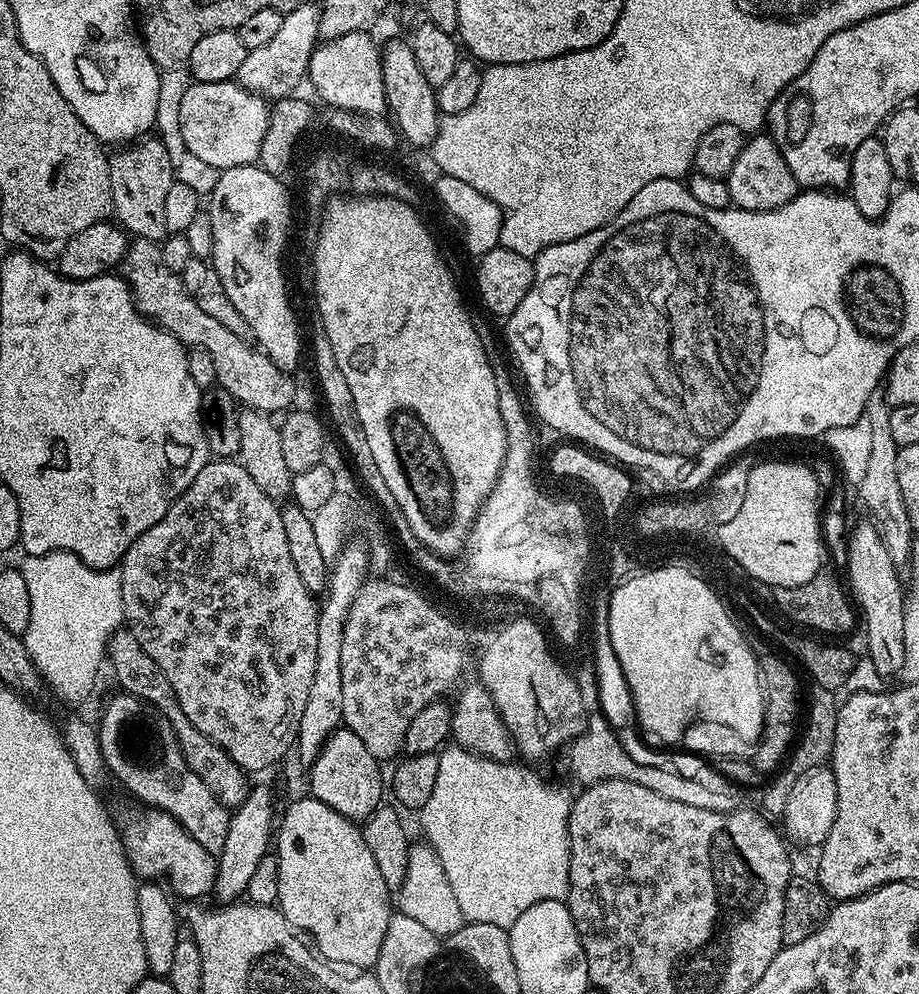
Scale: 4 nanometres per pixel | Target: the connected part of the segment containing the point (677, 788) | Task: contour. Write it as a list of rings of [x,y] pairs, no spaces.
[[[599,714],[589,715],[586,727],[580,735],[569,740],[563,749],[564,768],[580,783],[580,786],[606,782],[607,780],[625,780],[646,786],[646,790],[654,790],[654,794],[662,794],[662,798],[671,798],[674,802],[686,802],[686,806],[698,806],[698,810],[714,810],[715,812],[735,812],[741,807],[740,788],[732,780],[727,780],[720,772],[712,772],[707,776],[700,772],[697,776],[683,776],[680,770],[658,770],[658,766],[642,766],[622,750],[622,742],[616,731]]]

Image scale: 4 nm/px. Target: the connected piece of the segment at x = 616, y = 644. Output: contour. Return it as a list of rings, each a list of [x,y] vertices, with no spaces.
[[[672,568],[632,575],[615,587],[608,601],[610,652],[622,666],[622,674],[630,686],[637,725],[649,737],[657,736],[668,744],[675,740],[677,743],[689,724],[699,720],[728,726],[749,742],[759,740],[764,728],[765,704],[760,662],[747,638],[740,633],[741,625],[715,589],[686,570]]]

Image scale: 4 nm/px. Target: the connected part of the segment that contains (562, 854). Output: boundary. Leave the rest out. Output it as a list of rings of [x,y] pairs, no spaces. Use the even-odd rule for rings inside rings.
[[[448,746],[439,753],[438,779],[434,782],[434,794],[426,802],[424,808],[419,809],[420,824],[424,827],[423,839],[429,848],[438,854],[442,862],[442,870],[446,870],[446,878],[450,878],[450,886],[454,889],[454,898],[458,898],[458,907],[462,909],[465,921],[490,922],[490,926],[512,928],[518,917],[530,910],[534,902],[543,900],[564,900],[568,894],[568,879],[570,878],[570,842],[568,841],[568,819],[572,809],[573,797],[567,796],[560,788],[551,788],[536,772],[528,768],[515,768],[515,763],[491,760],[485,756],[476,756],[459,746]]]

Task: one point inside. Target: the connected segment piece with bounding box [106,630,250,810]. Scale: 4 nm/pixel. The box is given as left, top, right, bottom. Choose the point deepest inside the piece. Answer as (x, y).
(138, 675)

